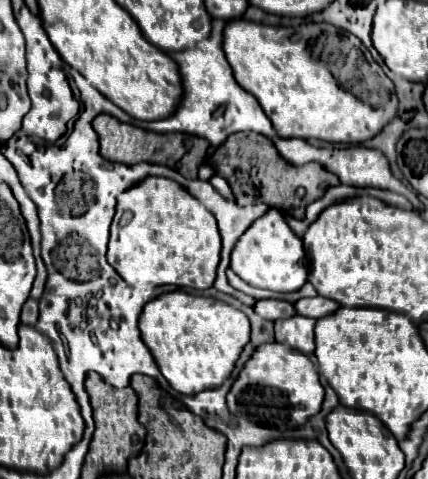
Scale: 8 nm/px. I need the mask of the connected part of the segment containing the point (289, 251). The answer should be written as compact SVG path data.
M271 208L263 218L255 220L235 244L231 252L231 270L255 288L265 288L273 292L295 292L307 282L309 262L303 250L303 242L293 234L283 214Z

